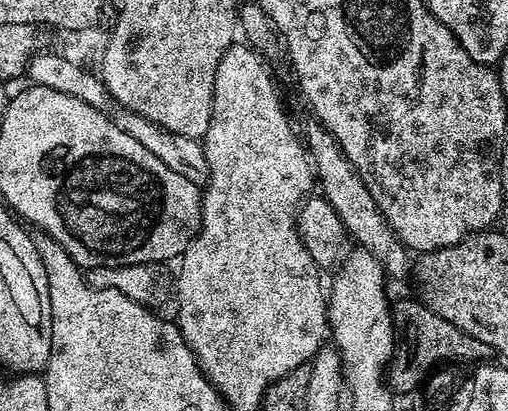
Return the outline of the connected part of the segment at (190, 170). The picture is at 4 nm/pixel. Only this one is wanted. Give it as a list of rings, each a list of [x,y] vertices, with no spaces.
[[[37,53],[31,57],[27,66],[27,75],[33,83],[48,86],[54,90],[60,90],[61,93],[78,97],[100,112],[107,113],[114,126],[117,126],[119,130],[123,130],[129,137],[143,144],[150,153],[162,160],[168,168],[172,168],[177,174],[185,176],[187,180],[194,182],[198,187],[207,185],[210,178],[209,166],[203,145],[197,139],[186,137],[174,131],[168,131],[168,129],[152,123],[152,121],[144,118],[142,115],[138,115],[132,110],[114,103],[105,83],[99,77],[97,79],[88,72],[90,71],[81,67],[81,65],[68,62],[65,55],[61,53]]]

